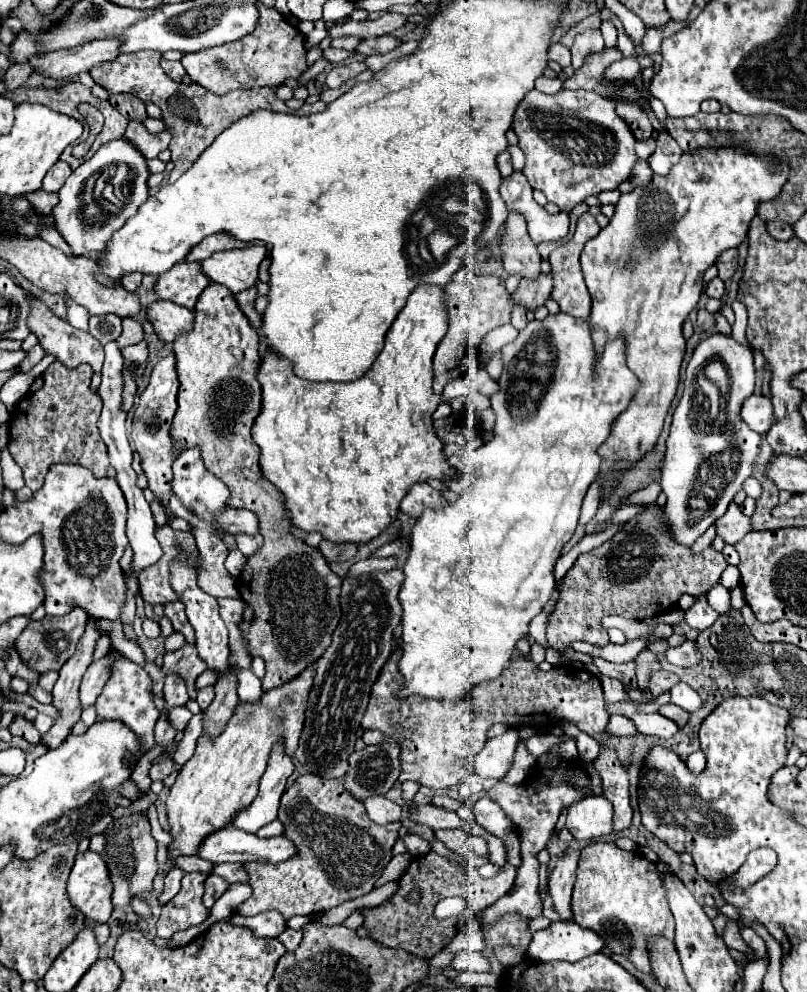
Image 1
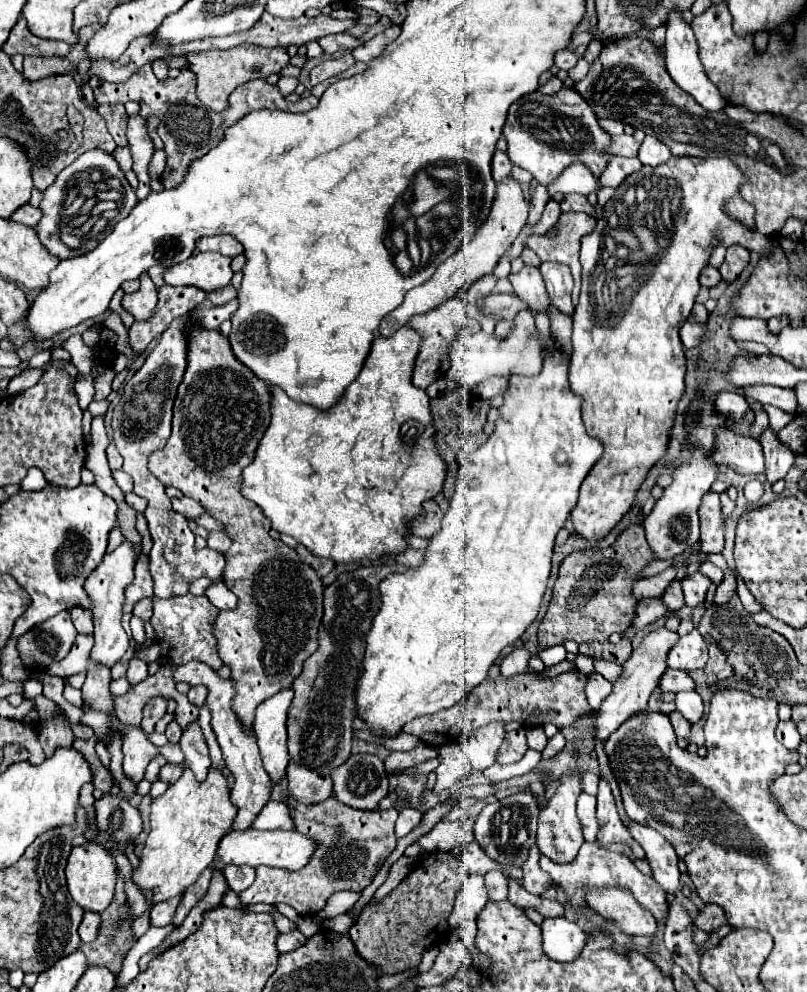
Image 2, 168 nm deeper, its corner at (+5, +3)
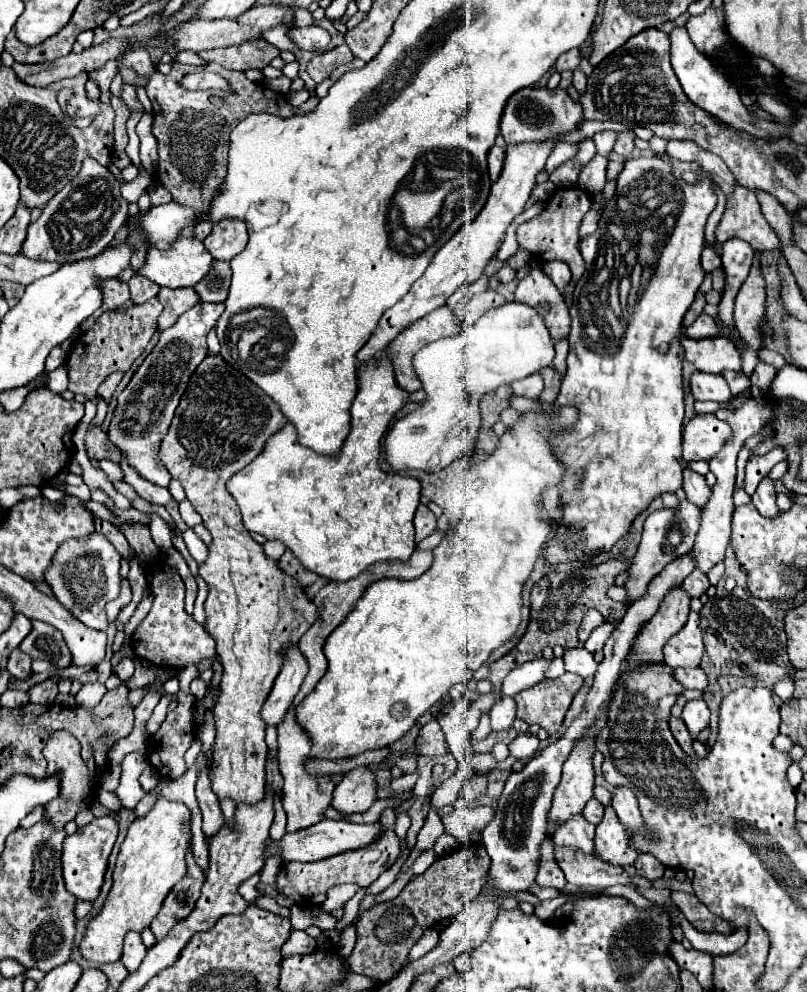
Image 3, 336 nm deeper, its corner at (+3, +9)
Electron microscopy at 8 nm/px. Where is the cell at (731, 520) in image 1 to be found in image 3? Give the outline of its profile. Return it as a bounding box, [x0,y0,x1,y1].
[682,464,710,506]

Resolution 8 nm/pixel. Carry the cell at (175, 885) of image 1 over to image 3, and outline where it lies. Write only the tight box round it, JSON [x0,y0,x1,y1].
[120,932,146,972]

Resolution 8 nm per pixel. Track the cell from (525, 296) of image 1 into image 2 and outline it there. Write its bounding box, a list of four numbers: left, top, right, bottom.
[484,294,528,320]

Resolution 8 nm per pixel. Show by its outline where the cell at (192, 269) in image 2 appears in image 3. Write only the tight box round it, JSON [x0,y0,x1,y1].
[136,236,214,288]

